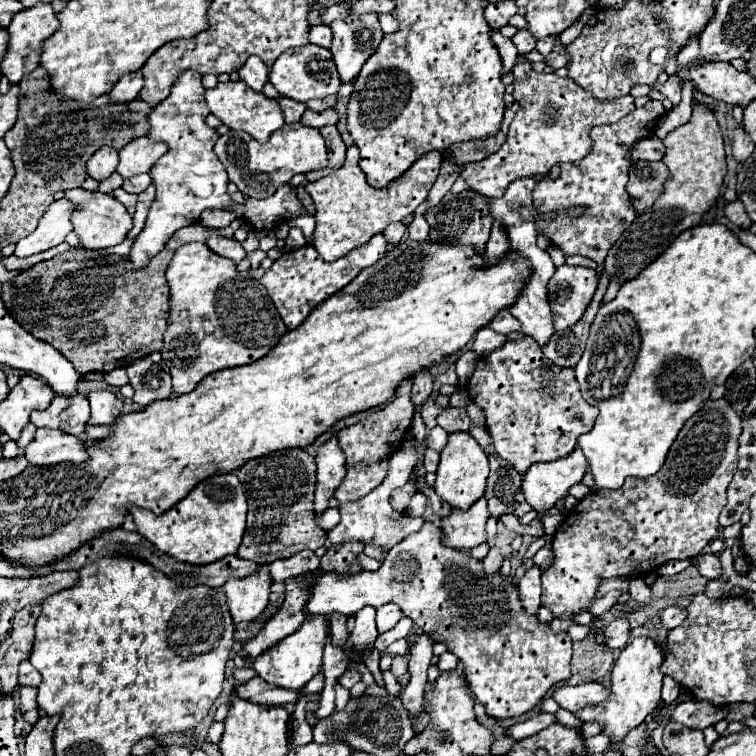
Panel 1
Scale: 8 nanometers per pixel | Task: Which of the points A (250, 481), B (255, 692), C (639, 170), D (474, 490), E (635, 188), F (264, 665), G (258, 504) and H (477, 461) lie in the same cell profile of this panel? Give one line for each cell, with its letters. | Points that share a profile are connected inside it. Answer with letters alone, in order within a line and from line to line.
A G
B
C E
D H
F

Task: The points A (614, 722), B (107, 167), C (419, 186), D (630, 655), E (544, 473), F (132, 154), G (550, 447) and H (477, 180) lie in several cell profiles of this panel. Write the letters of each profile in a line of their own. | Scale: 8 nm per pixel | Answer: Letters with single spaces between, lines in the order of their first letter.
A D
B
C
E
F
G
H

